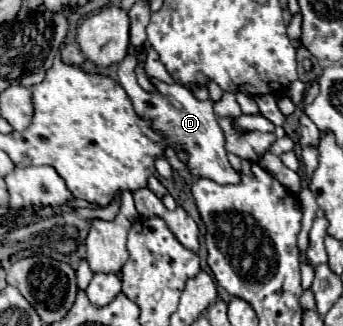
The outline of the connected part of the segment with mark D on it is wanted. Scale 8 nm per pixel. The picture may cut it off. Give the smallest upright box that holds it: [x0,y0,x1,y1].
[118,56,240,184]

